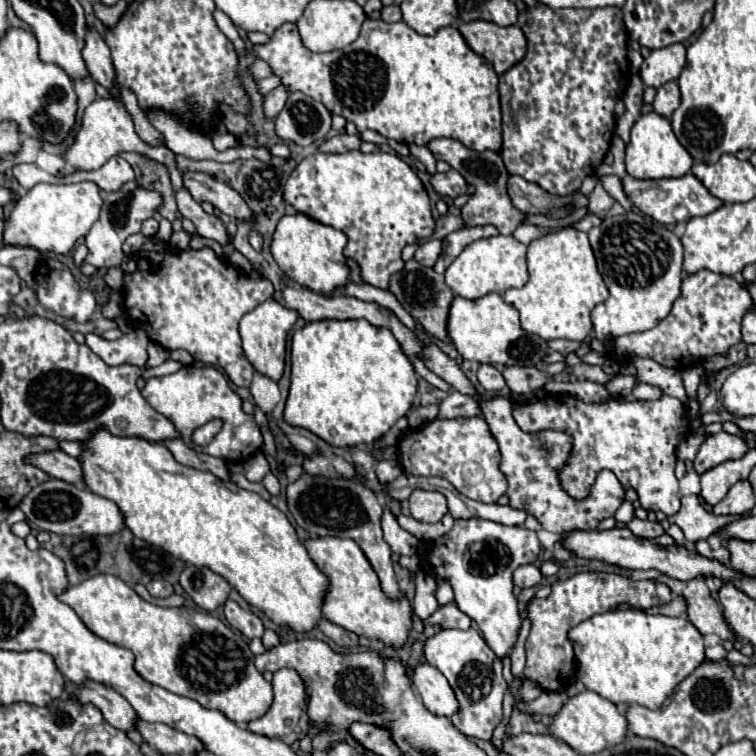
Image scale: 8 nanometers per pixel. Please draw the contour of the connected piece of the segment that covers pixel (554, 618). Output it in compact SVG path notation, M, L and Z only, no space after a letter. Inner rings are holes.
M576 573L566 581L556 581L552 593L546 599L534 597L528 603L530 635L526 639L526 667L524 677L532 679L546 691L562 691L570 683L570 673L576 671L574 651L568 639L570 627L580 621L614 609L618 603L630 603L636 609L648 609L666 605L672 599L672 593L666 585L656 581L630 581L628 577L614 573Z

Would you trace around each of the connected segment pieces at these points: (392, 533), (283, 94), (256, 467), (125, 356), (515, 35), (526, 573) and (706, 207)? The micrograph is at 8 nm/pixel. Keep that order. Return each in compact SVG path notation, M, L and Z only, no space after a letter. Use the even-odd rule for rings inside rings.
M384 507L382 513L382 531L384 531L384 541L390 545L390 549L398 555L416 555L418 553L418 539L412 537L408 531L404 531L392 511Z
M278 85L276 89L272 89L266 99L264 99L264 111L268 117L276 117L284 105L286 105L286 99L290 95L290 89L286 89L286 85Z
M258 451L256 455L252 455L246 463L244 463L244 475L248 481L262 481L266 475L270 473L270 465L264 457L262 451Z
M134 329L116 341L106 341L100 335L86 335L86 345L108 365L138 365L146 369L148 337L142 329Z
M470 21L460 23L458 31L476 53L492 63L498 75L518 65L526 55L526 37L516 25L500 27L490 21Z
M522 565L514 571L514 583L518 587L534 587L534 585L540 585L542 581L542 573L536 565Z
M686 173L684 177L676 177L676 179L658 179L658 181L652 181L652 179L640 181L640 179L634 179L634 177L626 175L622 179L622 183L624 183L624 191L626 191L628 199L640 211L650 215L652 219L664 223L664 225L674 225L676 220L677 222L687 221L690 217L696 217L696 215L708 215L708 213L712 213L712 211L722 207L722 201L718 197L710 195L708 189L692 173ZM678 205L684 205L686 208L679 207L676 209Z

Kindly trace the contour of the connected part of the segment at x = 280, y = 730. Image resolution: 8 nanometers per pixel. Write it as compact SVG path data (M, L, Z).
M280 669L272 679L274 687L274 703L266 715L250 721L246 725L248 731L264 735L264 737L282 737L294 731L304 707L304 683L294 669Z

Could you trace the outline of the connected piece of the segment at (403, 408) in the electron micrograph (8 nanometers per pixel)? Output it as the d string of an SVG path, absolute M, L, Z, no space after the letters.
M312 321L292 335L292 385L284 409L290 425L310 429L326 443L336 447L356 447L378 441L400 417L410 411L416 397L416 371L412 361L402 353L390 329L378 329L368 321Z

